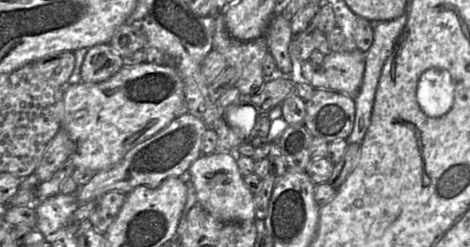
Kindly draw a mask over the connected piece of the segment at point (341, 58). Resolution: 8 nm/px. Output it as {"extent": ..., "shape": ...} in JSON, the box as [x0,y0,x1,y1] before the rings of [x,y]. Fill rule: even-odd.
{"extent":[300,50,365,99],"shape":[[[359,50],[331,52],[325,55],[322,64],[303,61],[300,69],[313,88],[333,90],[355,99],[363,81],[365,56]]]}

